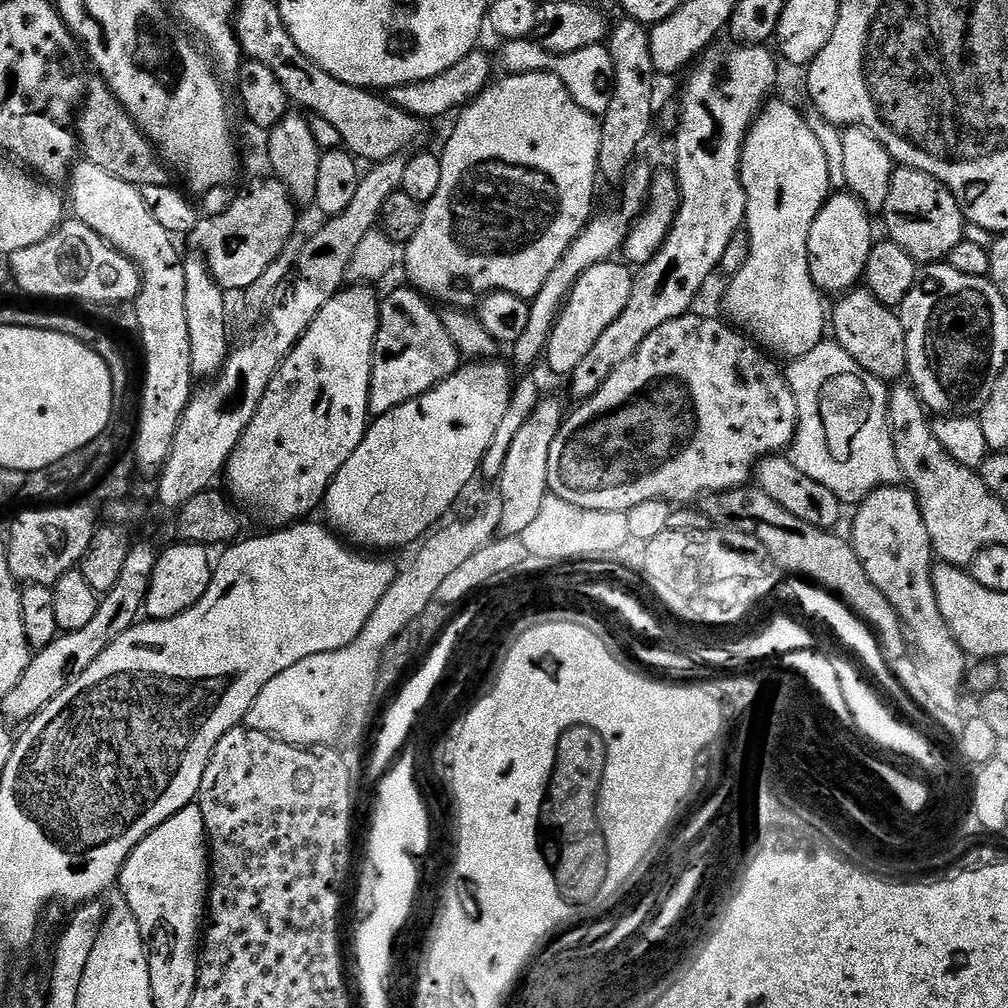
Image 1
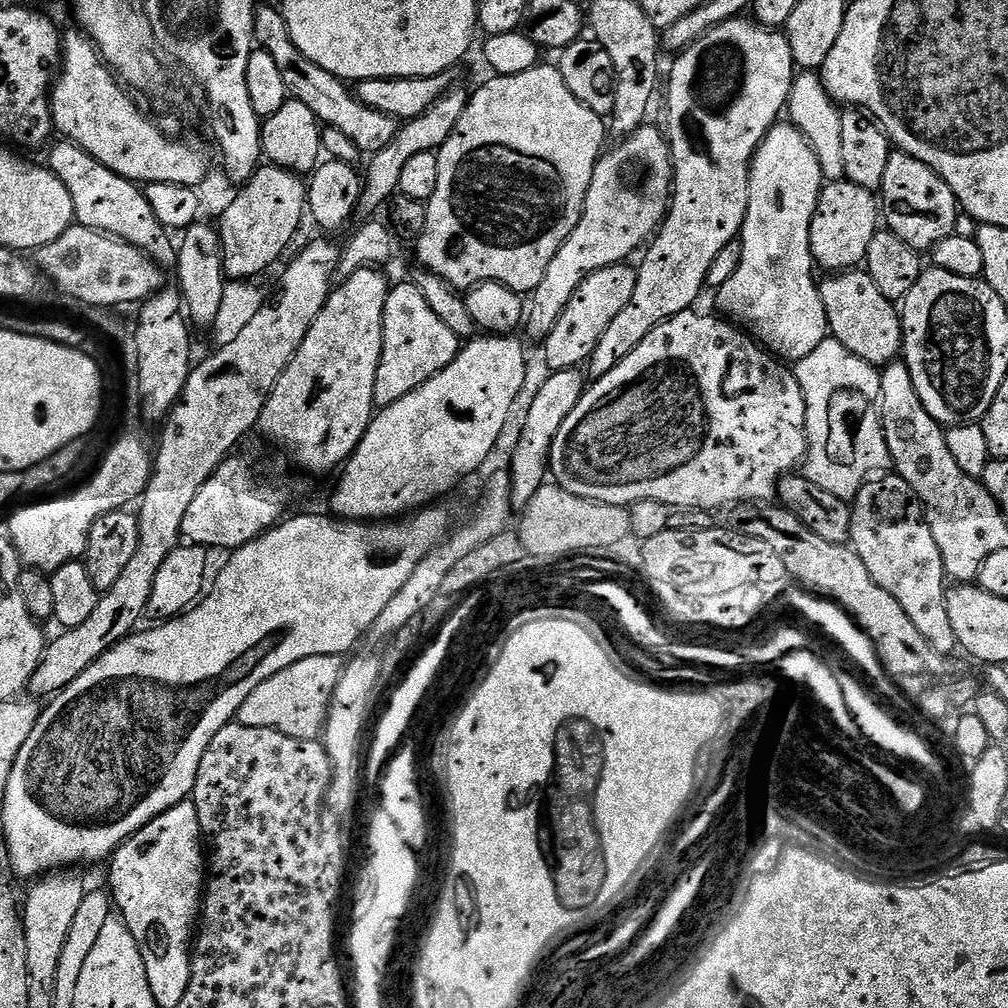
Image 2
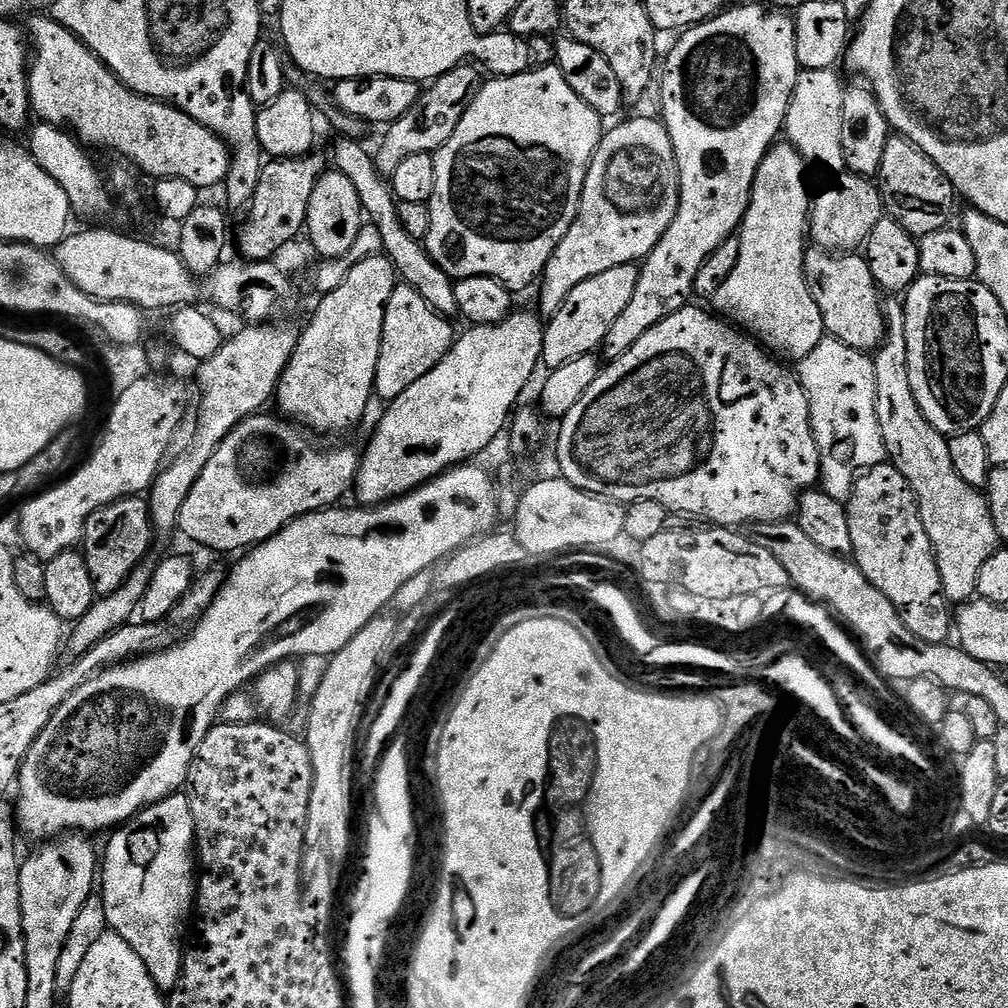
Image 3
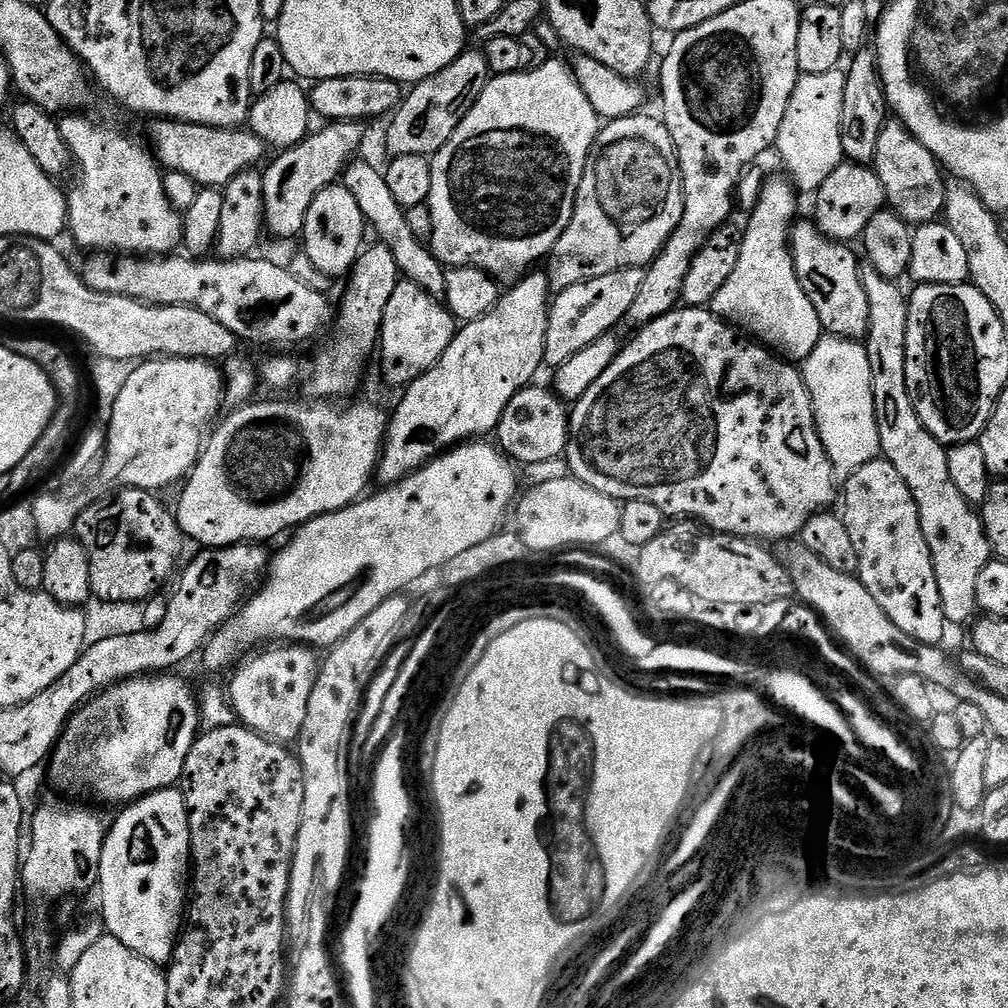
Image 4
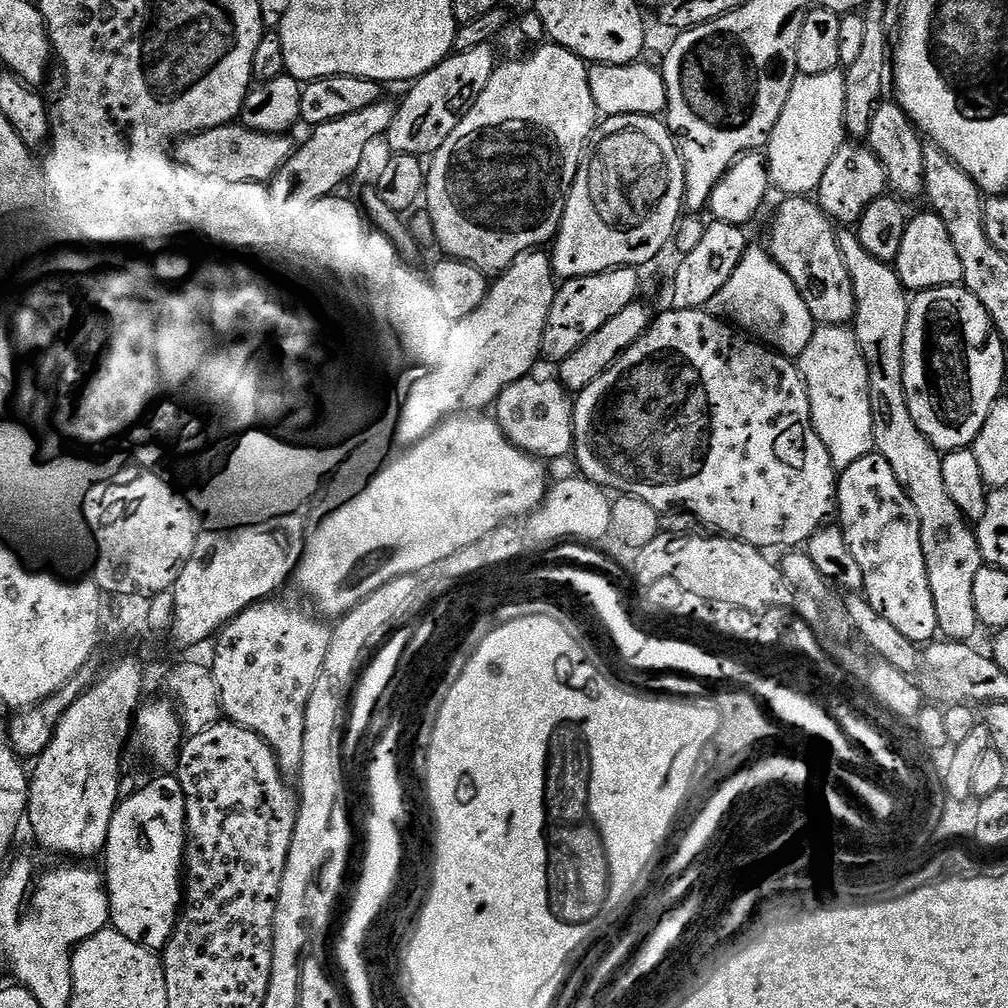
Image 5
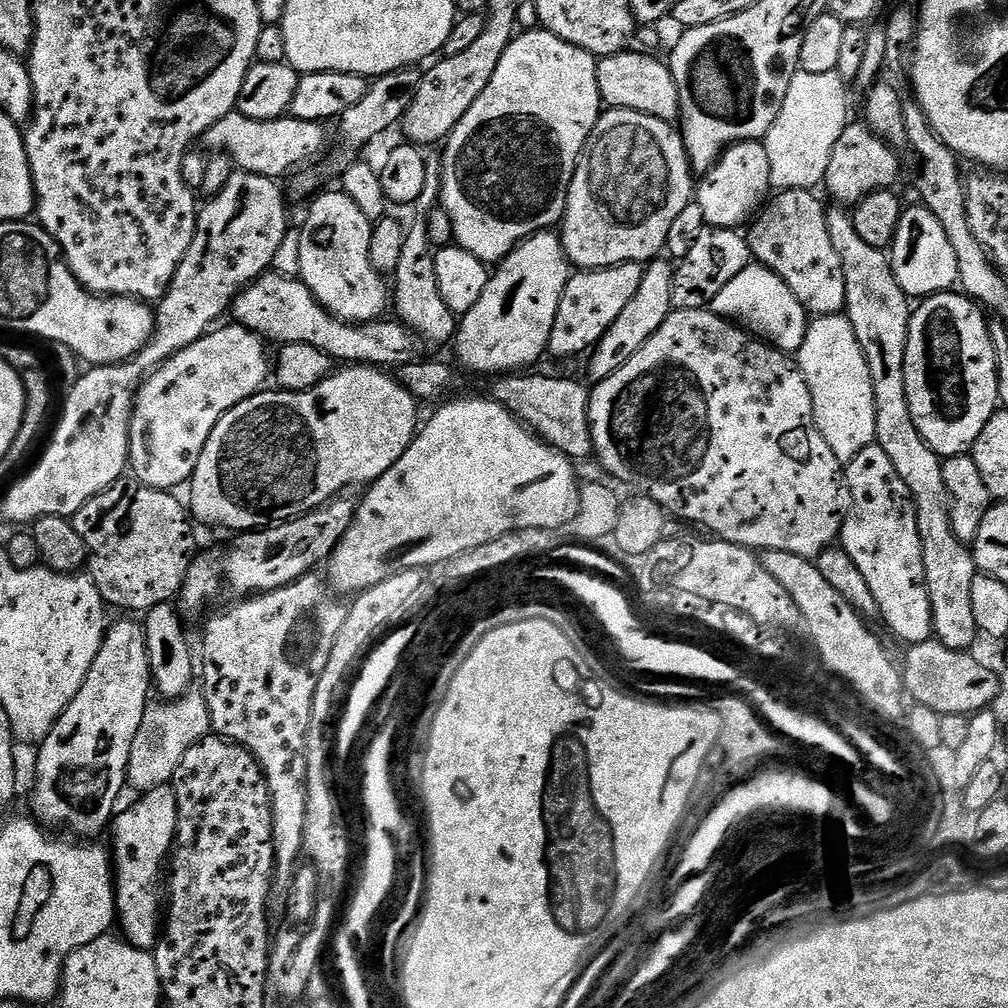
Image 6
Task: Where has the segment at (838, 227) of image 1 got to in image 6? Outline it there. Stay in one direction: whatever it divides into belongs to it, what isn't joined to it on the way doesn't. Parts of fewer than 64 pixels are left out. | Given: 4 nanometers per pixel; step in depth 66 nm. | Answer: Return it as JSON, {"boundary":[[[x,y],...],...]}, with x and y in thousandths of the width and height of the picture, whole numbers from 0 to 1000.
{"boundary":[[[857,121],[842,122],[835,129],[835,135],[824,150],[823,163],[819,168],[816,186],[821,186],[821,190],[826,194],[828,201],[833,204],[848,204],[867,190],[876,190],[886,186],[885,182],[893,175],[893,159],[889,156],[890,148],[871,136],[860,126]]]}

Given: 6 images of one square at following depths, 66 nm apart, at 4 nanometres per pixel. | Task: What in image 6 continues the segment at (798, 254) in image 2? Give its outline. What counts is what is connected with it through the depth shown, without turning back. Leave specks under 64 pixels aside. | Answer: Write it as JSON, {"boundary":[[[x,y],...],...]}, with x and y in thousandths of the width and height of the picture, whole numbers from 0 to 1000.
{"boundary":[[[749,260],[743,261],[736,272],[732,272],[732,276],[726,277],[712,291],[712,296],[705,300],[704,308],[710,313],[726,318],[747,334],[765,341],[773,349],[783,351],[793,350],[804,320],[803,311],[799,310],[796,300],[788,296],[784,284],[780,284],[772,272]]]}

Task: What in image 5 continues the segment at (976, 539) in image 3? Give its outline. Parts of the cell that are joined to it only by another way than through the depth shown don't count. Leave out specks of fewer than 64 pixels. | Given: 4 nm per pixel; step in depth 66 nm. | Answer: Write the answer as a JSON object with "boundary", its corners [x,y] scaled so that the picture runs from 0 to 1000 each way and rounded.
{"boundary":[[[837,228],[832,231],[833,247],[835,254],[839,260],[839,266],[843,268],[843,276],[847,284],[847,296],[849,297],[849,316],[847,318],[847,332],[854,351],[857,352],[857,358],[861,364],[861,386],[863,387],[863,399],[865,400],[865,430],[869,436],[867,441],[868,447],[875,450],[875,454],[879,454],[879,458],[883,458],[883,462],[887,462],[887,470],[891,470],[891,478],[895,478],[895,482],[901,486],[901,492],[907,498],[907,506],[911,506],[911,518],[913,519],[913,529],[915,530],[915,550],[919,550],[919,565],[923,569],[923,587],[927,589],[927,601],[931,604],[931,619],[933,627],[941,635],[950,635],[959,637],[963,629],[970,622],[973,622],[970,609],[966,605],[966,573],[970,570],[970,565],[977,563],[976,555],[972,549],[972,540],[968,537],[968,529],[965,521],[957,516],[952,508],[952,503],[946,498],[946,494],[940,488],[940,483],[937,480],[935,474],[935,452],[929,443],[924,440],[915,431],[915,427],[911,427],[911,423],[907,419],[907,415],[903,415],[903,403],[899,399],[899,387],[897,386],[897,336],[899,335],[899,319],[901,318],[901,303],[903,301],[902,287],[898,286],[896,280],[893,279],[893,273],[889,271],[885,262],[876,262],[871,256],[867,256],[867,252],[863,252],[863,248],[859,248],[859,244],[855,244],[852,233],[845,228]]]}

